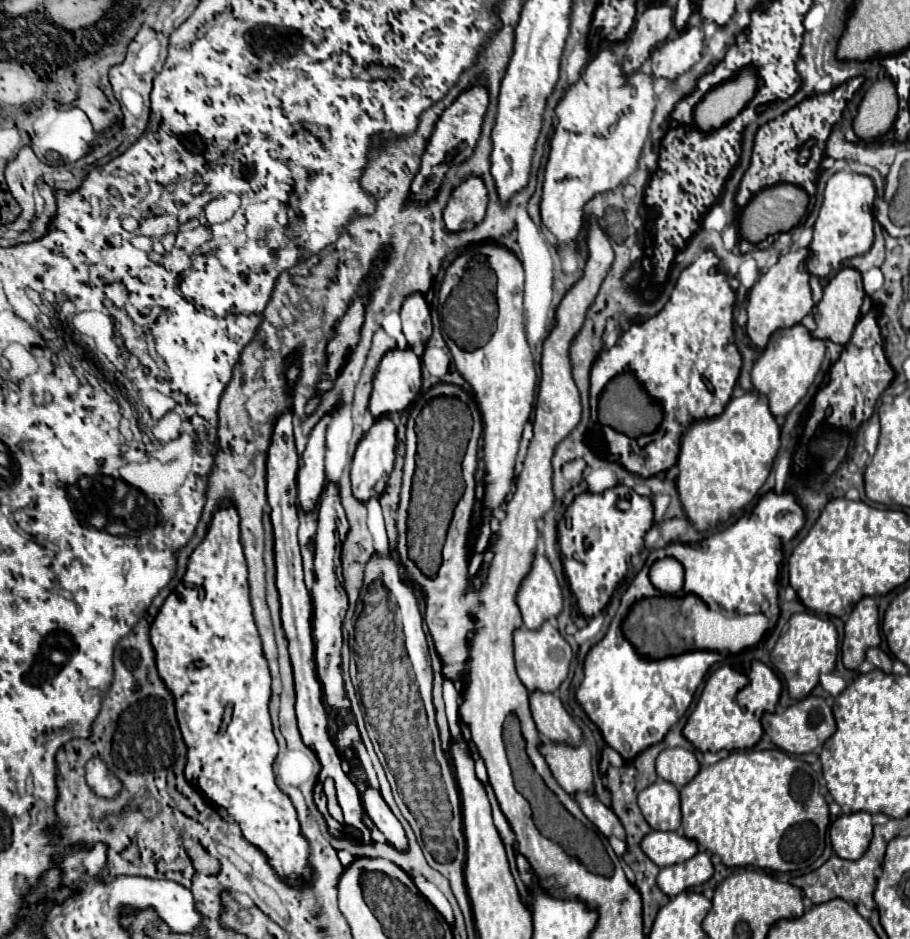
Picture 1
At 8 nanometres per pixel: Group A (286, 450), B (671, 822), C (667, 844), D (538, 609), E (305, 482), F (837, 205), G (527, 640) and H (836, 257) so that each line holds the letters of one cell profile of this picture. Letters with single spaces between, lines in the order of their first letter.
A
B
C
D
E
F H
G

